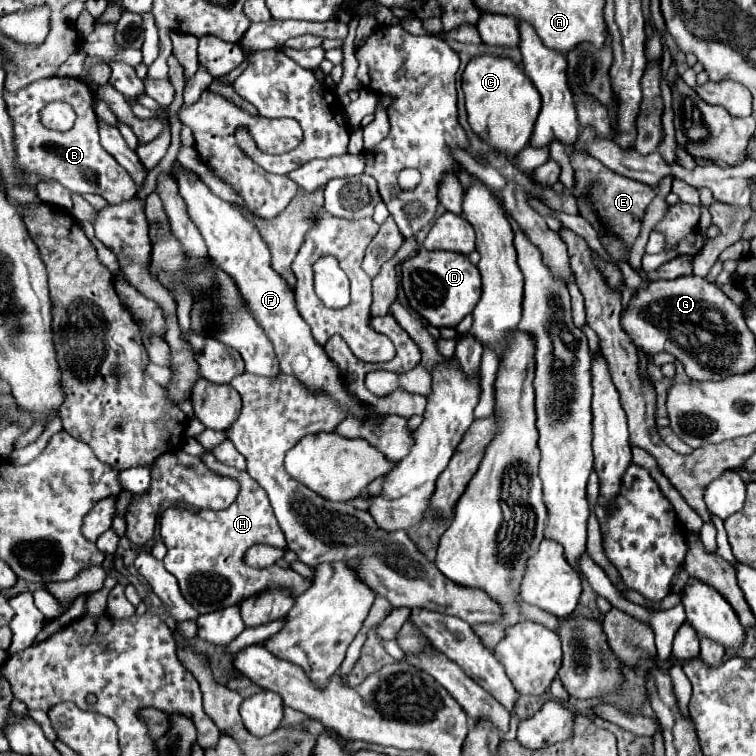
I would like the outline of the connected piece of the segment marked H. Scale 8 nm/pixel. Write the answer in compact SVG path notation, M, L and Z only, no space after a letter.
M211 453L203 455L201 461L217 475L237 481L241 489L235 503L231 503L223 511L189 511L185 507L169 507L163 511L161 539L167 547L163 565L177 577L183 597L201 615L205 615L231 605L239 605L243 599L275 587L287 589L293 597L301 595L313 583L313 577L303 577L291 569L277 565L251 569L243 563L243 553L255 543L285 547L283 531L279 531L279 523L275 523L275 515L271 511L271 505L267 503L267 493L247 473L219 463Z

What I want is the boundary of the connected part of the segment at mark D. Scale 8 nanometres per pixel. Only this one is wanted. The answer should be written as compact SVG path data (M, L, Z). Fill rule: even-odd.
M419 249L417 255L401 263L401 283L409 307L419 313L433 327L457 327L461 319L475 309L481 297L481 275L469 257L455 251L427 251Z

